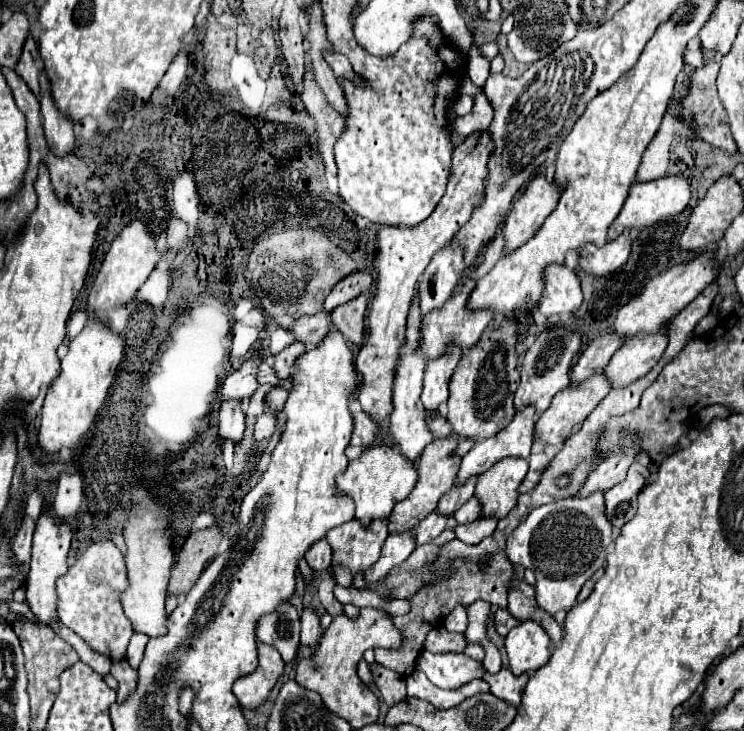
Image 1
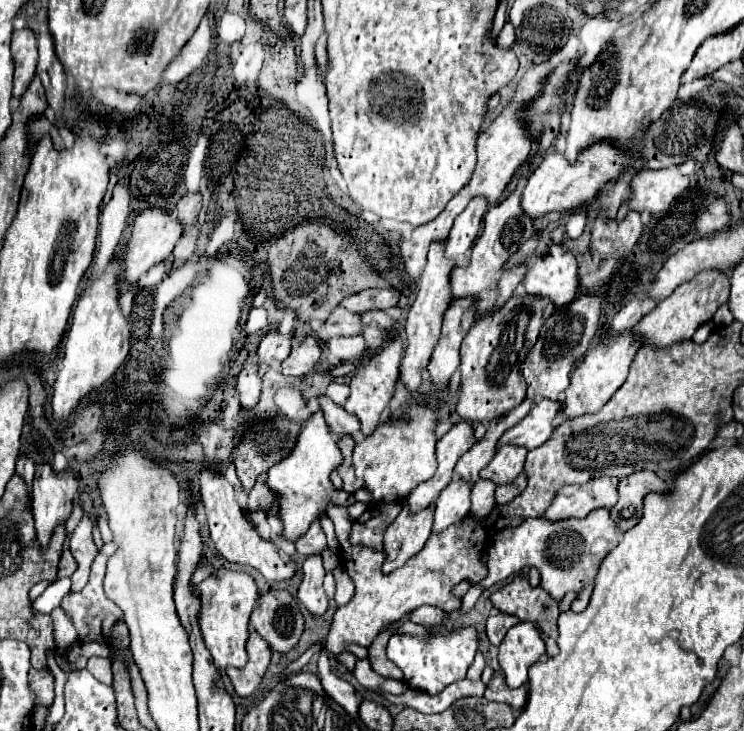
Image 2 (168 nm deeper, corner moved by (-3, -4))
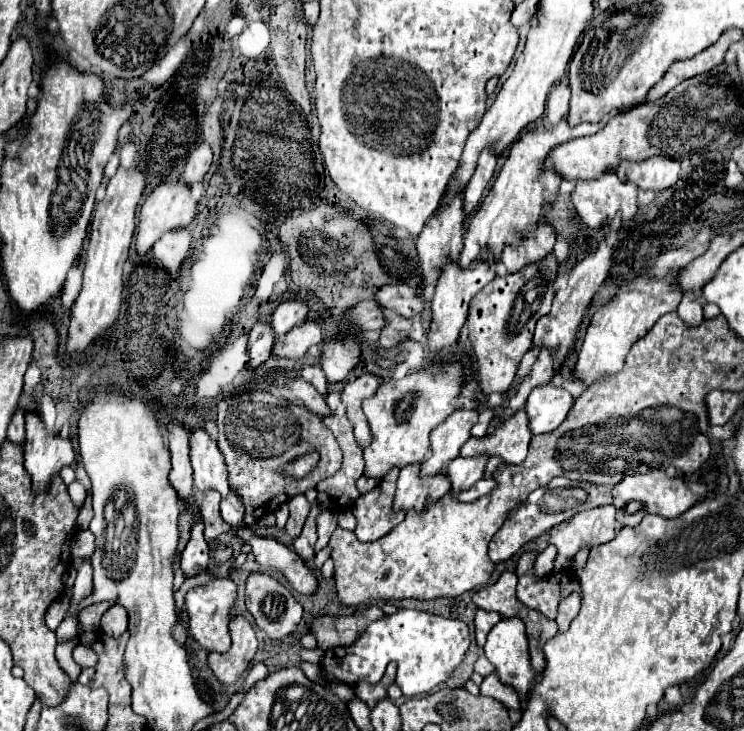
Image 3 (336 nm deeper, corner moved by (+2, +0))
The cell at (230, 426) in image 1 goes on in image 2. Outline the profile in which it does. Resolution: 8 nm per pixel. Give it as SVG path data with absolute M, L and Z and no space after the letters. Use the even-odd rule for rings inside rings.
M250 356L244 362L236 378L236 390L240 392L240 404L244 408L252 408L258 404L260 390L262 390L262 374L260 374L260 364L254 356Z

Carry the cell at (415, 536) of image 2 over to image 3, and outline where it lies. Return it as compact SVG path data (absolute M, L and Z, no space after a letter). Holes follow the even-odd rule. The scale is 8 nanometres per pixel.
M405 466L399 472L397 494L393 502L393 510L397 512L421 512L427 510L433 502L449 494L451 486L445 474L437 474L431 478L419 478L419 466Z

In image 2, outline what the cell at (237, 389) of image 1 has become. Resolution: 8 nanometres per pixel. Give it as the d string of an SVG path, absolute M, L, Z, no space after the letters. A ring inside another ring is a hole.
M280 330L266 332L266 336L262 338L260 348L258 348L258 362L260 362L260 366L268 368L274 358L282 362L290 354L292 336L294 336L294 330L290 330L290 332L280 332Z

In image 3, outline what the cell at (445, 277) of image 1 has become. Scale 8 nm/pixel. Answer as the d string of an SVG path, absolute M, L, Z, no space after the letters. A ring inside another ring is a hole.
M485 150L481 154L481 158L479 158L479 164L477 164L477 170L475 170L473 178L469 180L469 184L467 184L465 192L463 192L463 214L465 216L469 216L475 210L475 206L479 204L489 180L493 178L495 164L497 164L497 160L493 158L493 154Z

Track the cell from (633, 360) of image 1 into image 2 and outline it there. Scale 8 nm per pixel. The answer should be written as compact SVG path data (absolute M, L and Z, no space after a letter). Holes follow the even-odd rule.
M702 270L692 280L678 286L668 298L664 298L652 312L648 312L634 328L642 334L644 344L656 344L656 346L670 346L674 342L680 342L684 338L692 338L696 328L708 320L712 320L718 306L726 304L726 282L728 274L722 270Z

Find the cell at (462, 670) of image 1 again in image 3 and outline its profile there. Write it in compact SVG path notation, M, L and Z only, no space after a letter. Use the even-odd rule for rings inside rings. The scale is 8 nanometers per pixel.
M399 610L383 620L373 622L361 638L349 648L327 650L323 656L323 670L329 680L355 684L359 680L379 682L387 662L397 662L397 684L404 696L427 694L443 684L453 670L465 660L471 646L471 632L467 622L457 618L443 618L421 610Z

